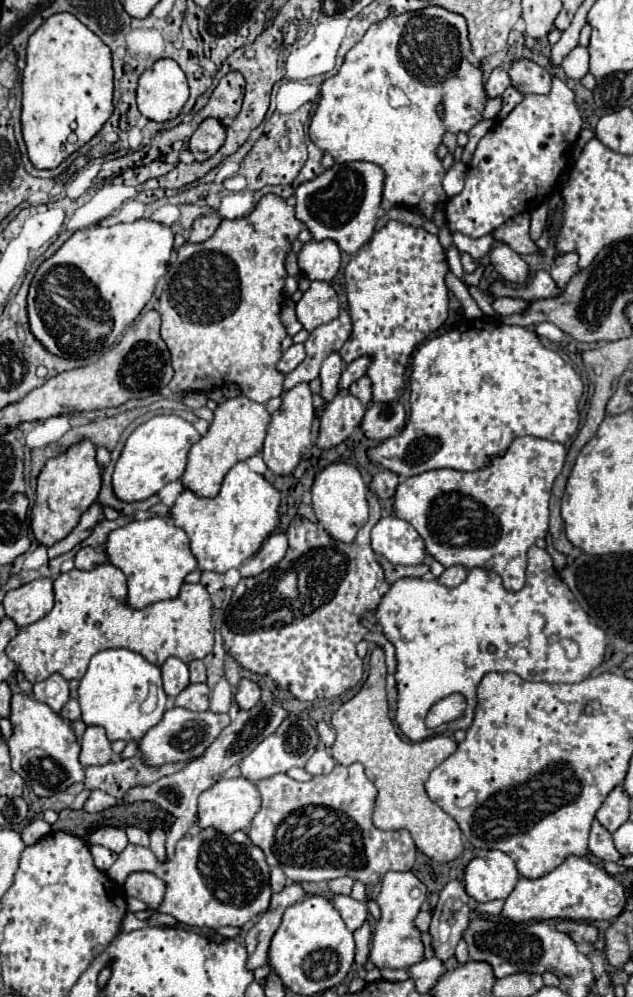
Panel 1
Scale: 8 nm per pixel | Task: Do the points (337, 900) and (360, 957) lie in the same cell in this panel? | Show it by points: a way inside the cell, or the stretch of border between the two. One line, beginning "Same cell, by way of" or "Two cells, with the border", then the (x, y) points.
Two cells, with the border (352, 932), (355, 932), (357, 929), (359, 929), (359, 927), (361, 927), (361, 925), (363, 925), (363, 923), (367, 920)

